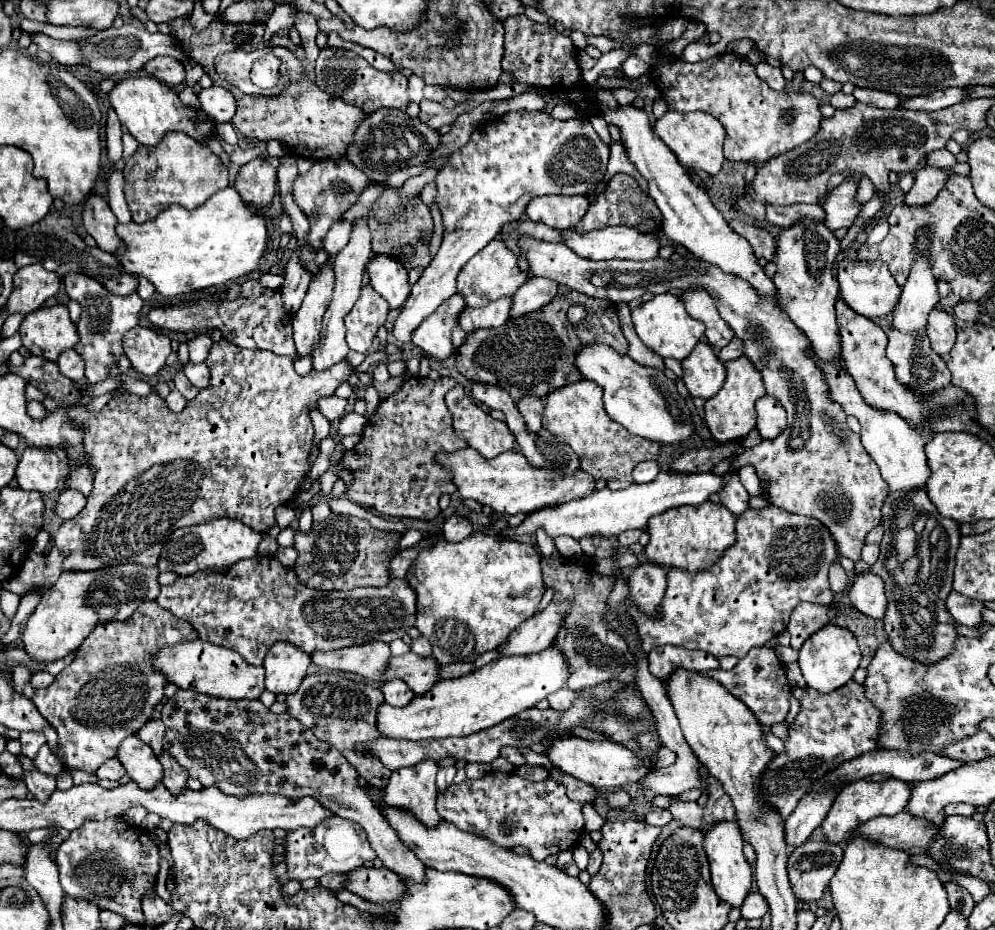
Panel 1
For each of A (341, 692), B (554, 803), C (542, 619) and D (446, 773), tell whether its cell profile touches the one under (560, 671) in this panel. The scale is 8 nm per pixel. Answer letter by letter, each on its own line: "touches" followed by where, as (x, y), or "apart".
A: touches (376, 719)
B: apart
C: touches (525, 654)
D: apart

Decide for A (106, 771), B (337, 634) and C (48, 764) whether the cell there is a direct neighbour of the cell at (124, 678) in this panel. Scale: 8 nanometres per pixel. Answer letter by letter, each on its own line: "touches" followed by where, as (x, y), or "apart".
A: touches (103, 762)
B: touches (178, 617)
C: touches (59, 760)

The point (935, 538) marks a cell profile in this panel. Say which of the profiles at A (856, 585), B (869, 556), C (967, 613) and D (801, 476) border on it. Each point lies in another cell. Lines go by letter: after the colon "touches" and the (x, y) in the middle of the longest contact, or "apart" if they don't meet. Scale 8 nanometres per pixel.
A: touches (884, 590)
B: touches (878, 555)
C: touches (946, 607)
D: touches (882, 507)

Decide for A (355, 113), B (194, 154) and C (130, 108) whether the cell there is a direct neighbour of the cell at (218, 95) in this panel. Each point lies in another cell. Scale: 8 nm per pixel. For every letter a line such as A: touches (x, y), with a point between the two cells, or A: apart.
A: touches (235, 103)
B: apart
C: touches (208, 116)

